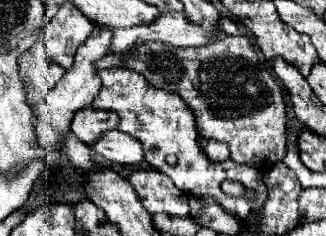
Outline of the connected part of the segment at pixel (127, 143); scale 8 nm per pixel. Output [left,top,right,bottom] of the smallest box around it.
[92,130,144,166]

